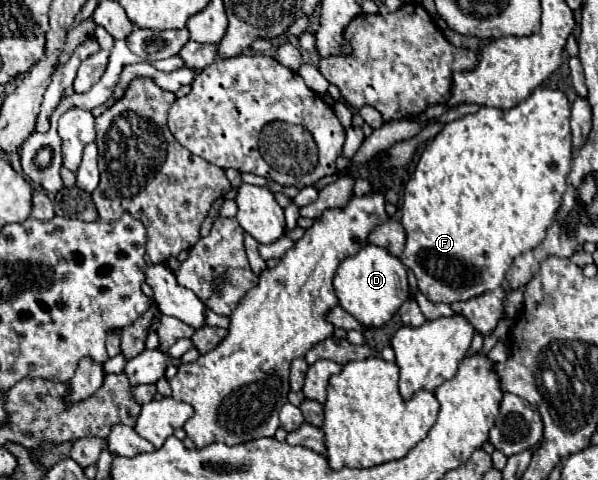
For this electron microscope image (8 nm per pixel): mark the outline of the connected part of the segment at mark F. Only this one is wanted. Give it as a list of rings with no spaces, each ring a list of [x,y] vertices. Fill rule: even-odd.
[[[536,89],[510,111],[480,107],[476,115],[446,123],[422,151],[416,171],[406,183],[402,203],[406,247],[400,261],[416,275],[422,295],[430,303],[452,305],[500,287],[514,257],[534,249],[552,225],[566,191],[570,159],[570,105],[562,91]]]

